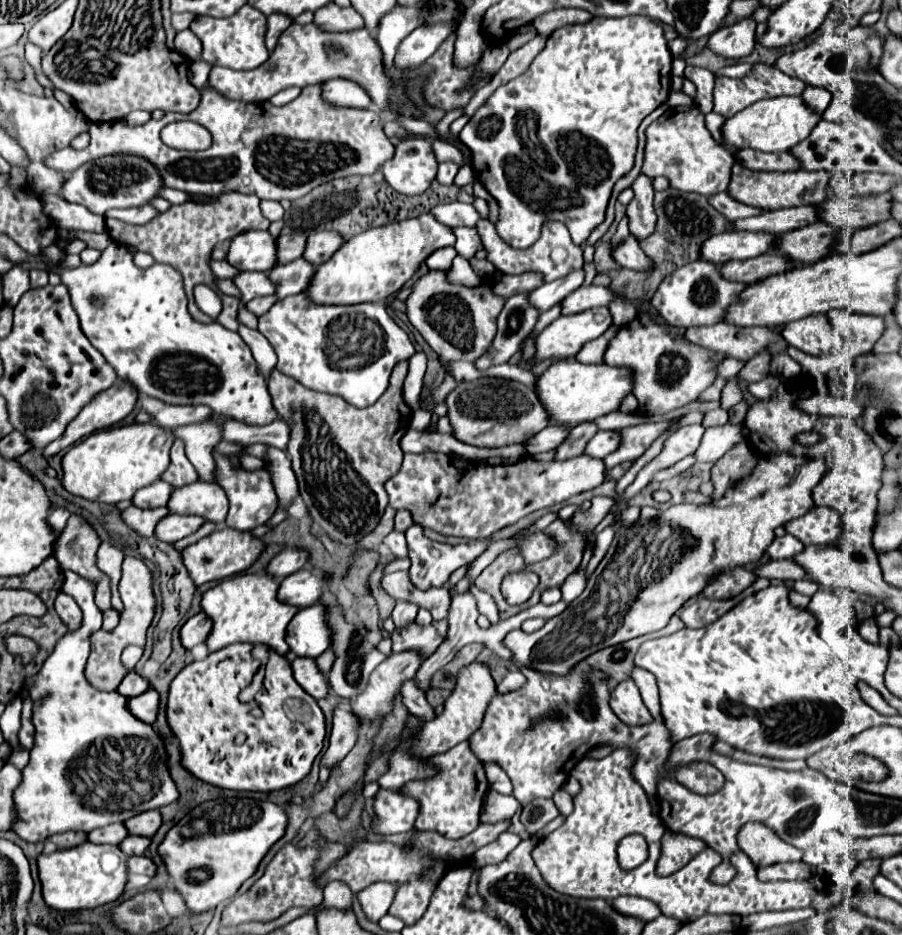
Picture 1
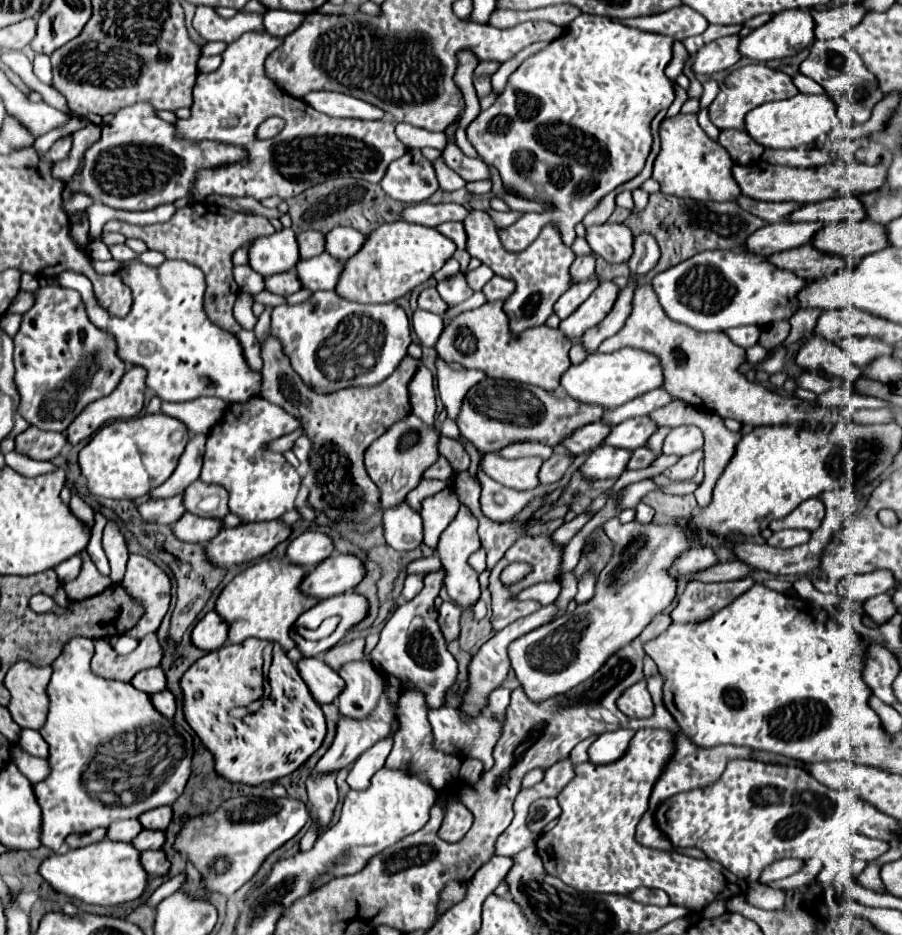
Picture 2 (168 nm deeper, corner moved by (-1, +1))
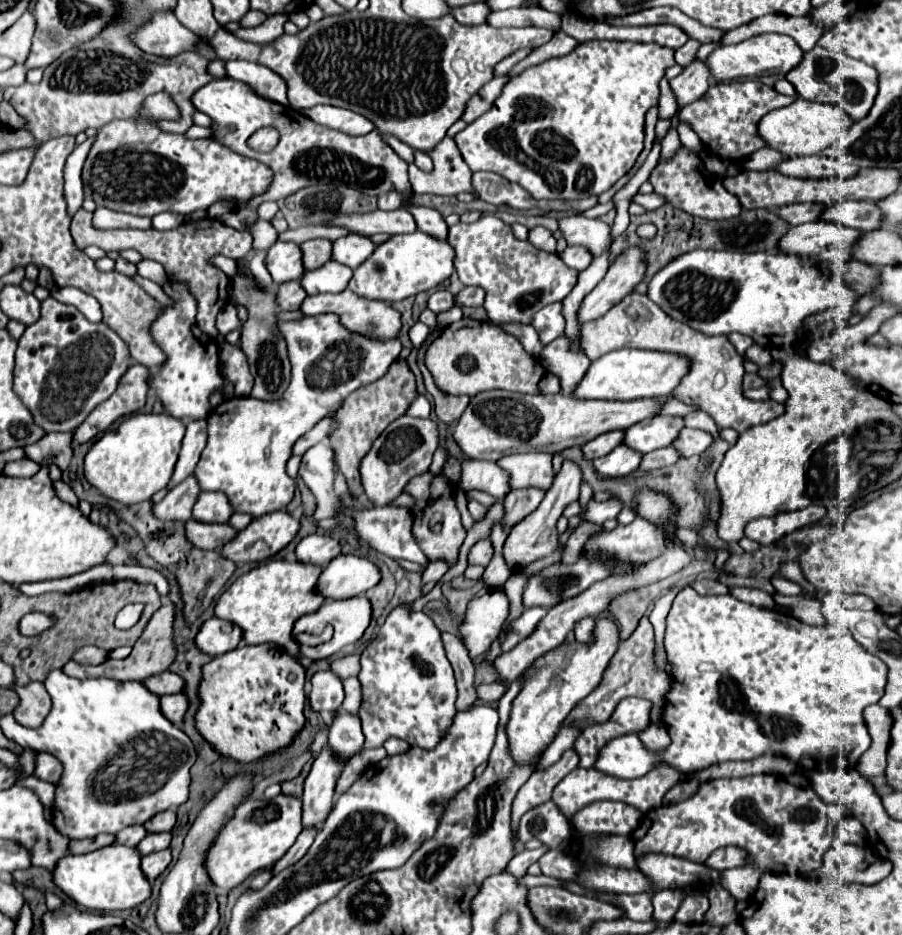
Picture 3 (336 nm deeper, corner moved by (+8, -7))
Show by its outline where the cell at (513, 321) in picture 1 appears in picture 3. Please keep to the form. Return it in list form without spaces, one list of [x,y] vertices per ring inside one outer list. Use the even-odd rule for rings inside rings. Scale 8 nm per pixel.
[[[491,214],[481,216],[473,224],[459,222],[455,226],[449,226],[449,244],[455,248],[455,268],[457,268],[459,280],[465,286],[479,286],[485,290],[483,308],[487,312],[487,318],[495,324],[503,324],[503,322],[529,324],[537,310],[541,310],[547,304],[561,302],[577,284],[577,270],[571,270],[569,266],[565,266],[557,254],[537,250],[533,244],[517,240],[513,236],[511,226]]]

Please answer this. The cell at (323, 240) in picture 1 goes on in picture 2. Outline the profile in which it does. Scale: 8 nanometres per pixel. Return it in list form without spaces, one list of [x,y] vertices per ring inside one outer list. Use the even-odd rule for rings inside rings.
[[[332,228],[326,234],[326,252],[334,258],[338,258],[340,262],[348,260],[352,254],[356,254],[362,244],[364,244],[366,236],[360,234],[358,230],[352,228]]]

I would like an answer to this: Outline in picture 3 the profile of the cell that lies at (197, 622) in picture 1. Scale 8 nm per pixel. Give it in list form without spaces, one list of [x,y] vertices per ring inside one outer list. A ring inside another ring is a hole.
[[[221,618],[207,620],[195,638],[197,646],[211,656],[235,650],[241,644],[241,640],[243,640],[243,630]]]

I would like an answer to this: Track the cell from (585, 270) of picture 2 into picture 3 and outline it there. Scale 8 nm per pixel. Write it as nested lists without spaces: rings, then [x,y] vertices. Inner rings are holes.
[[[567,246],[563,252],[559,252],[559,258],[565,264],[569,264],[571,268],[575,268],[577,272],[585,270],[591,264],[591,260],[593,260],[591,252],[585,246]]]

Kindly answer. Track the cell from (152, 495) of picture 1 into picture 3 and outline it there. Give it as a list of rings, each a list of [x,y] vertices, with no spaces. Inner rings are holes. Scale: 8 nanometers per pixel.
[[[207,418],[191,420],[187,424],[187,432],[185,432],[183,446],[181,446],[181,452],[179,452],[179,462],[175,466],[175,474],[169,482],[169,488],[177,486],[183,478],[187,478],[195,470],[199,456],[205,448],[205,442],[207,442]]]

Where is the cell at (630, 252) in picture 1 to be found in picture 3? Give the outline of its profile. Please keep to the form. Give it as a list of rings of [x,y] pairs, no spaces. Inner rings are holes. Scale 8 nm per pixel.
[[[561,216],[557,218],[559,230],[567,244],[587,246],[593,256],[599,256],[611,242],[609,232],[611,226],[601,222],[599,218],[585,218],[585,216]]]

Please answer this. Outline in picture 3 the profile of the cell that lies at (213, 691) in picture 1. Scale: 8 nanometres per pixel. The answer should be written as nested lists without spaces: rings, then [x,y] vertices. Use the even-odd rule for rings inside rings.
[[[271,644],[259,646],[239,646],[223,656],[217,656],[203,668],[203,680],[199,686],[201,706],[197,712],[197,726],[203,738],[219,750],[241,762],[253,762],[277,748],[285,748],[293,742],[293,736],[303,728],[305,716],[305,668],[299,664],[299,658],[289,656],[285,650]]]

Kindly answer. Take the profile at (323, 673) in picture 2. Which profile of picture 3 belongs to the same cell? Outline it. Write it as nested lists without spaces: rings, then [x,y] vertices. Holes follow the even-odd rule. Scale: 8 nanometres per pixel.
[[[331,670],[317,672],[311,678],[311,694],[309,702],[315,712],[335,712],[343,702],[343,684],[337,674]]]

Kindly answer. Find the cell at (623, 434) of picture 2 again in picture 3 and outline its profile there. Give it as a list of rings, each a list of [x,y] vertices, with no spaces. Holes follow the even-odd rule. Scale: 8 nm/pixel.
[[[659,416],[659,418],[647,418],[647,422],[637,422],[627,430],[627,446],[633,450],[639,450],[643,454],[671,446],[679,432],[683,430],[685,420],[681,416]]]

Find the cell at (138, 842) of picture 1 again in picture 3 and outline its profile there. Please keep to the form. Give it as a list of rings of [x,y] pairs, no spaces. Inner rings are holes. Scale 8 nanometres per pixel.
[[[161,832],[161,834],[147,834],[147,838],[143,838],[143,842],[137,848],[143,856],[147,856],[151,852],[169,848],[169,844],[171,844],[171,832]]]

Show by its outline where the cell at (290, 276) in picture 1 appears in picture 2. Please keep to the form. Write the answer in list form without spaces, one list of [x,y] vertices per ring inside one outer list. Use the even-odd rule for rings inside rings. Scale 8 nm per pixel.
[[[326,252],[316,258],[300,260],[296,264],[298,280],[302,282],[302,288],[306,288],[310,292],[334,290],[338,278],[340,278],[340,272],[342,272],[342,264]]]

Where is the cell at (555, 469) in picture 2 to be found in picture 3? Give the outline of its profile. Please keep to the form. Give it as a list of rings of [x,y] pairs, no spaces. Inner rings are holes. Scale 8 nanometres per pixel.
[[[511,490],[503,500],[505,508],[505,516],[501,520],[503,530],[511,530],[517,522],[531,514],[539,506],[543,496],[545,496],[543,490]]]

